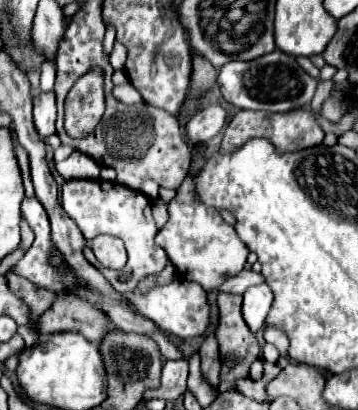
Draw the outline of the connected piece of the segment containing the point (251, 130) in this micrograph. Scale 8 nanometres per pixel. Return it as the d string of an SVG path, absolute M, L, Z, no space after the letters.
M241 110L233 116L229 126L225 128L225 134L221 140L221 150L231 154L231 150L237 150L249 138L269 138L271 144L275 146L275 150L279 150L283 154L283 152L295 152L295 150L319 146L323 142L323 136L325 136L323 130L315 122L313 114L307 110L297 110L297 112L289 112L289 114L259 114L259 110L257 112Z

